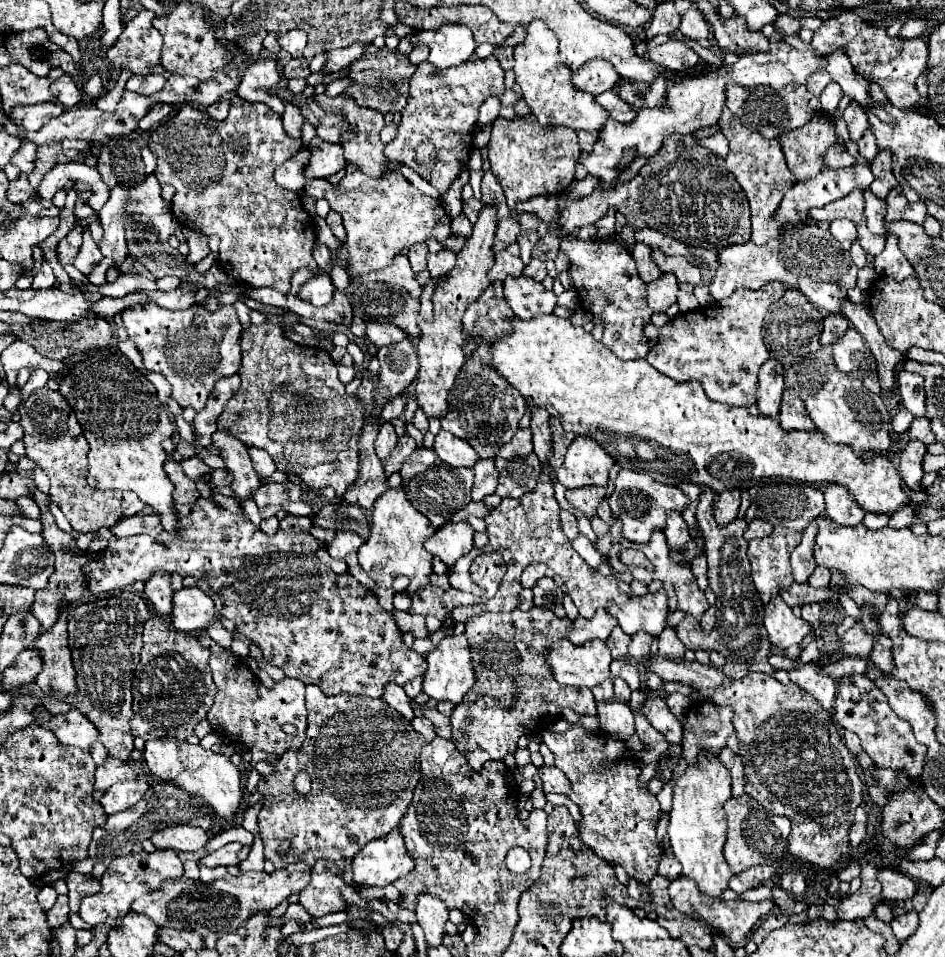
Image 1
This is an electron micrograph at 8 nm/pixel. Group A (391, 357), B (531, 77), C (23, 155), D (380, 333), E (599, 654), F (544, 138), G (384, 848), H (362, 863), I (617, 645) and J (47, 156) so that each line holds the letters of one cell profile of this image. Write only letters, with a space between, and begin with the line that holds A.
A
B
C
D
E
F
G H
I
J

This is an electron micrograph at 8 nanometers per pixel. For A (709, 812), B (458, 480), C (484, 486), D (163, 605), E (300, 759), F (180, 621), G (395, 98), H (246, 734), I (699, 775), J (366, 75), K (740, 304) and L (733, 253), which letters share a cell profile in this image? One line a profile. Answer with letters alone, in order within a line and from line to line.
A I
B
C
D
E
F
G J
H
K
L

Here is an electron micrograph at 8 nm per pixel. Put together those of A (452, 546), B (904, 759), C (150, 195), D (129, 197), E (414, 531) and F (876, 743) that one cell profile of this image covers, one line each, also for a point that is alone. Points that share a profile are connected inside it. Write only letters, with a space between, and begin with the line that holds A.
A
B F
C D
E

